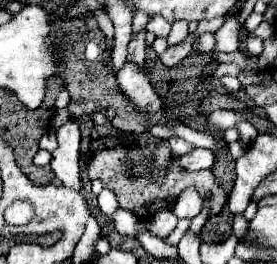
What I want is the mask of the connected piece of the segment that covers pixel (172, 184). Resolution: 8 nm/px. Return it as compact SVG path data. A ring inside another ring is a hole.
M115 146L115 148L107 148L107 150L101 150L99 154L95 154L93 160L89 162L89 178L91 180L99 178L105 184L105 188L115 192L121 208L133 212L137 218L143 218L143 220L151 220L157 210L173 208L179 192L183 188L187 188L187 186L195 186L201 196L213 194L211 196L211 214L221 212L221 208L223 208L225 200L227 200L225 190L215 182L215 176L211 174L211 170L203 170L203 172L181 170L181 166L177 166L177 156L171 156L171 160L169 160L165 170L141 170L141 172L135 172L131 168L129 146Z

